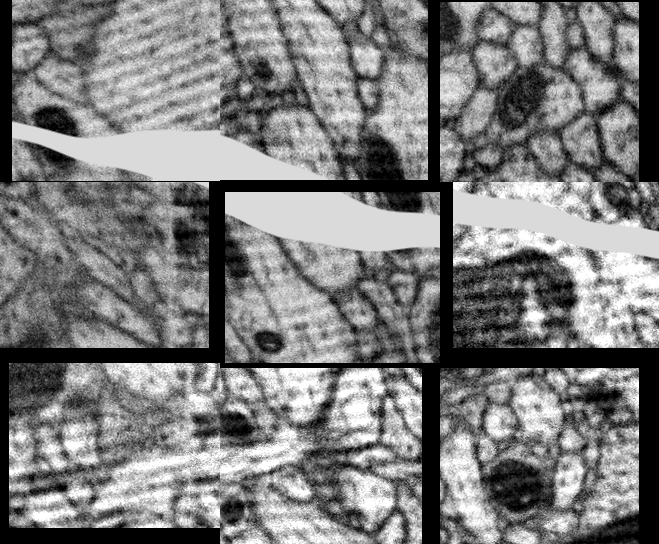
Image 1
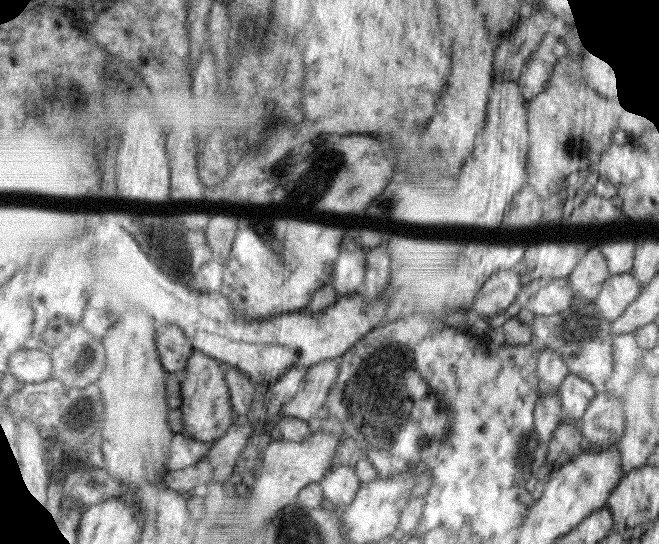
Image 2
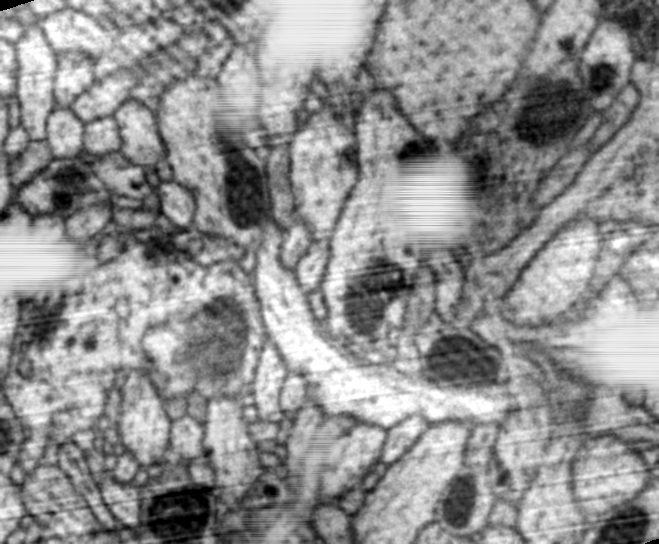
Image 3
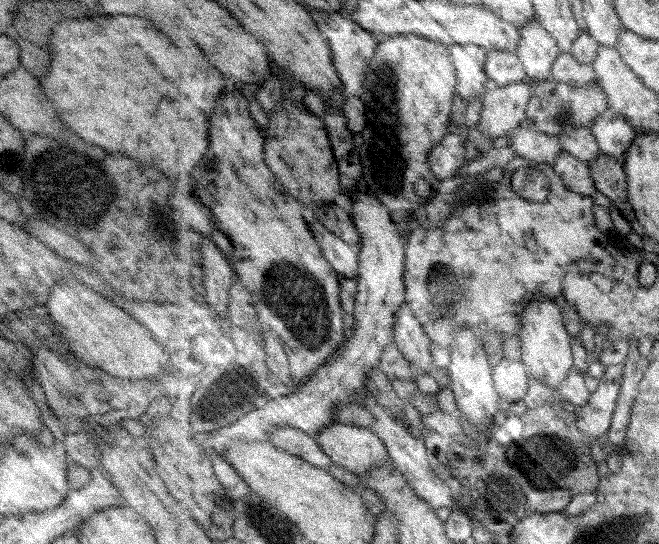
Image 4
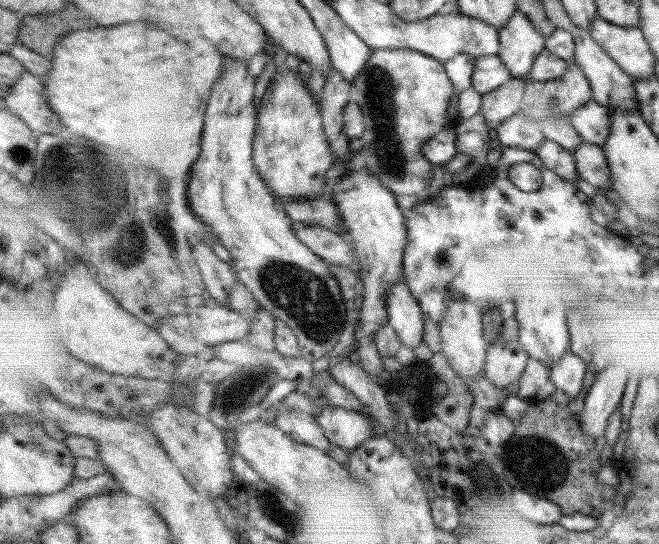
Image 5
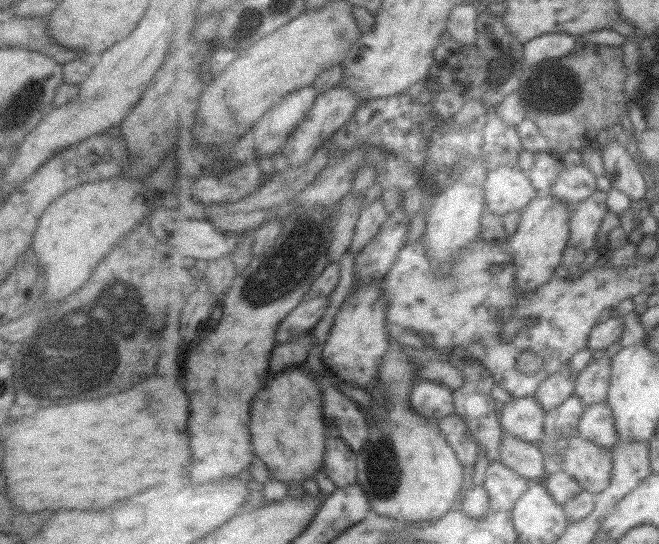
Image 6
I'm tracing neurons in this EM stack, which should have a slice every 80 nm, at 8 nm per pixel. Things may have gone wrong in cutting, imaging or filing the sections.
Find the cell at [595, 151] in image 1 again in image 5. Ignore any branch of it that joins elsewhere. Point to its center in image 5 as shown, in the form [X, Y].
[559, 129]

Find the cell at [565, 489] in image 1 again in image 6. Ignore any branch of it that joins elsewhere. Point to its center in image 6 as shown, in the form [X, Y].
[624, 172]

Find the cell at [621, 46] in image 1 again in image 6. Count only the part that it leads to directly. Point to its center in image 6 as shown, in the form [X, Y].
[651, 504]

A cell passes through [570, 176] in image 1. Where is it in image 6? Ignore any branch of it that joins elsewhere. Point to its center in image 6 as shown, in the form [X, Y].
[556, 388]

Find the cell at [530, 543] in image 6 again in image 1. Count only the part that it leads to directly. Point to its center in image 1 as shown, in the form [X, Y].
[527, 42]

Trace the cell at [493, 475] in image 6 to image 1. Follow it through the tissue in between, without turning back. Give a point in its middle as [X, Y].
[497, 64]

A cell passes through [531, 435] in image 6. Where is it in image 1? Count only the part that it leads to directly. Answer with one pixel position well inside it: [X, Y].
[548, 148]

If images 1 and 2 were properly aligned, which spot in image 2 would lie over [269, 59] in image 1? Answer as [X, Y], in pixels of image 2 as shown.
[443, 159]

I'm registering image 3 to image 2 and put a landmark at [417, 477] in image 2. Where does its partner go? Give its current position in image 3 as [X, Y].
[131, 389]

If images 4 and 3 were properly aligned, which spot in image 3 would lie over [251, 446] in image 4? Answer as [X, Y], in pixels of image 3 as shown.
[456, 414]

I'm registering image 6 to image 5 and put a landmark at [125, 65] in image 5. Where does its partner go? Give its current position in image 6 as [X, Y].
[93, 471]

